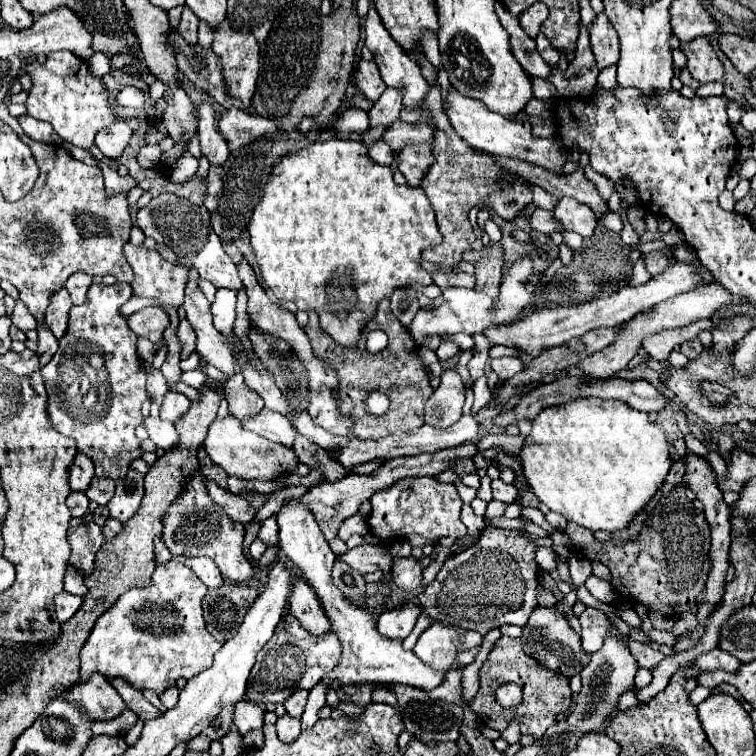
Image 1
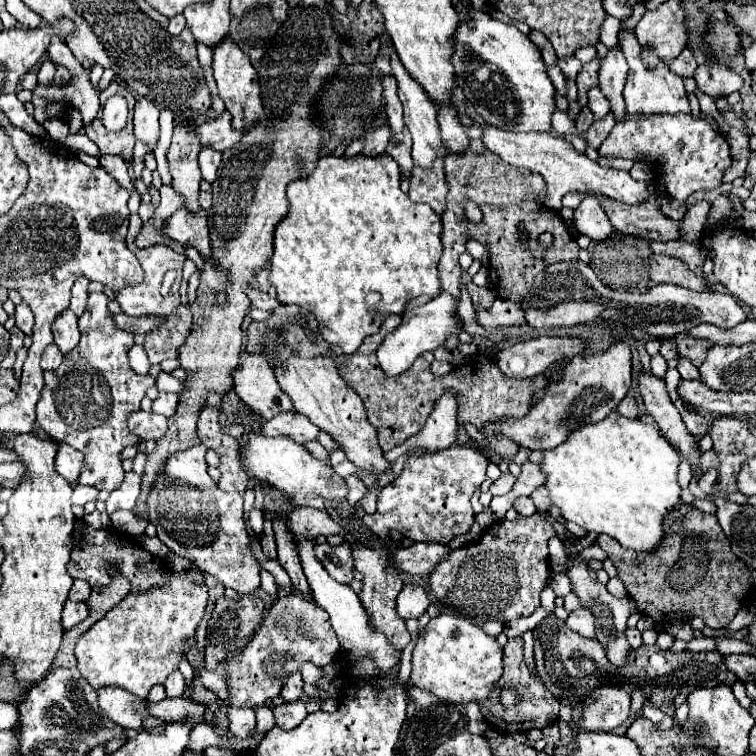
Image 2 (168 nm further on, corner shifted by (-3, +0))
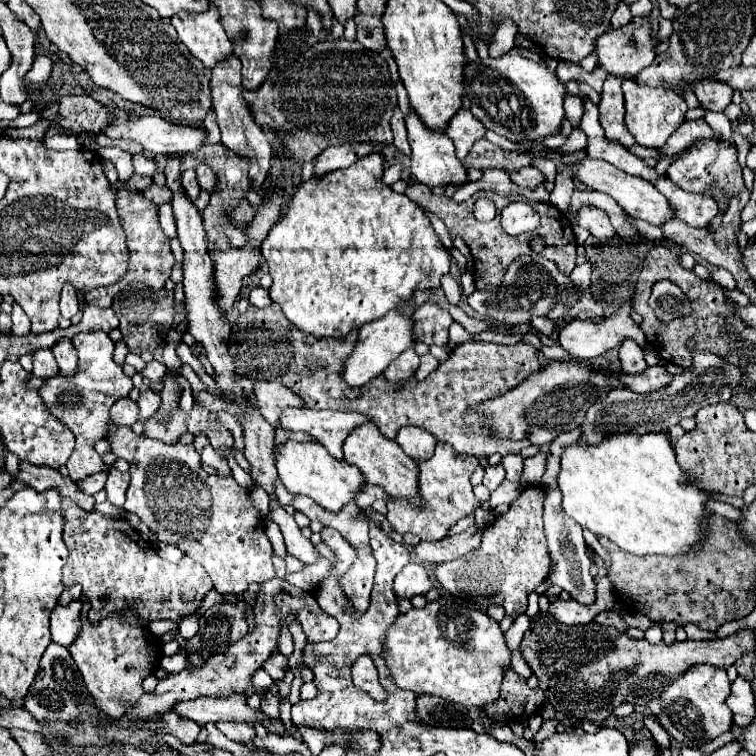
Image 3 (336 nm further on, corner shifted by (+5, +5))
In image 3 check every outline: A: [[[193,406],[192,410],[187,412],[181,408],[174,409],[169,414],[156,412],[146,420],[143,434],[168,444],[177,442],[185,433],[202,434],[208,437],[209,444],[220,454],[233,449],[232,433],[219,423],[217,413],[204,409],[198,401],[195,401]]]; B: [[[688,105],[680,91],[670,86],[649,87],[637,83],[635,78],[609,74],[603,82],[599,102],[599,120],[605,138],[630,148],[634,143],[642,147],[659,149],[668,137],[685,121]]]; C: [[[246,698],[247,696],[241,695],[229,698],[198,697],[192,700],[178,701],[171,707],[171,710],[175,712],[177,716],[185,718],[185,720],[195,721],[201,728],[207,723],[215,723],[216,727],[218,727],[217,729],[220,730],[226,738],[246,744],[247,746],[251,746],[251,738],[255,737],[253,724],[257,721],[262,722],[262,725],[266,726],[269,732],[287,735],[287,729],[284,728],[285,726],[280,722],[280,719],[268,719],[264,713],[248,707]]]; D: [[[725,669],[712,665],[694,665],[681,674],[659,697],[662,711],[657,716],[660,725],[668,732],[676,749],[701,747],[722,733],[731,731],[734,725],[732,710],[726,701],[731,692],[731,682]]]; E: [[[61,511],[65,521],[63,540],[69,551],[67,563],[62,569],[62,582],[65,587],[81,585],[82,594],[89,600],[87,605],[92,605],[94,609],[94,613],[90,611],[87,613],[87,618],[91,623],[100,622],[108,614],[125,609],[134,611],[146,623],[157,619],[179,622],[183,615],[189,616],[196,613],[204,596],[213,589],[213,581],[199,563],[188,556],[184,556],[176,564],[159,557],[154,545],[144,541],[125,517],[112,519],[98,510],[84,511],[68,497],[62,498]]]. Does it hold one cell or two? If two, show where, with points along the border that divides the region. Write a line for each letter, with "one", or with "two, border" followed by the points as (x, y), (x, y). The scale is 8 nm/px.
A: one
B: two, border (623, 78), (620, 87), (624, 99), (624, 123), (636, 142)
C: two, border (215, 724), (219, 720), (244, 721), (252, 724)
D: one
E: one

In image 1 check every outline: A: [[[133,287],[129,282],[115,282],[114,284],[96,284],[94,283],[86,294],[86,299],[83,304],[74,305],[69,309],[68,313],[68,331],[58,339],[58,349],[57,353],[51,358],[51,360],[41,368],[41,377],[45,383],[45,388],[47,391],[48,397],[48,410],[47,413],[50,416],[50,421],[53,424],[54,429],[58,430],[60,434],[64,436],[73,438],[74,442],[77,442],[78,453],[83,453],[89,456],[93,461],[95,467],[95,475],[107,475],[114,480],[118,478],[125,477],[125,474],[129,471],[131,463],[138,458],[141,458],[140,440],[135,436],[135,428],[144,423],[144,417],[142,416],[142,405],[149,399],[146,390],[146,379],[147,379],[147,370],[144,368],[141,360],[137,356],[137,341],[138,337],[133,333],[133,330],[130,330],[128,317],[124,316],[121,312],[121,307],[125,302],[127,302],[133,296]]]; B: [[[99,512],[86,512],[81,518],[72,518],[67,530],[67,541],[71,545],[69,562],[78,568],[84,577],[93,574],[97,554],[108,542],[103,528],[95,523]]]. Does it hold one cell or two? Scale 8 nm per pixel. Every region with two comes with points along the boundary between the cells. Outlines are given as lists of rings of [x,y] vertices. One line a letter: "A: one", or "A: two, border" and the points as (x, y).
A: one
B: one

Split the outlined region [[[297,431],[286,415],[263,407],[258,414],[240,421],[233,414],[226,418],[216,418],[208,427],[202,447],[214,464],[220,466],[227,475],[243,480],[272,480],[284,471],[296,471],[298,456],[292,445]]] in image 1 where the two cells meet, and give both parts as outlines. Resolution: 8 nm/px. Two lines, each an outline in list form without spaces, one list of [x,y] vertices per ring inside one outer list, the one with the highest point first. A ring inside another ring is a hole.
[[[263,407],[258,414],[240,420],[244,430],[253,432],[259,436],[267,438],[275,443],[292,447],[297,431],[293,422],[287,419],[286,415],[274,412],[274,410]]]
[[[228,414],[226,418],[216,418],[212,425],[208,427],[204,450],[214,464],[220,466],[227,475],[236,476],[243,480],[272,480],[276,474],[284,471],[296,471],[298,456],[293,447],[275,443],[267,438],[259,436],[241,427],[239,419],[233,414]]]

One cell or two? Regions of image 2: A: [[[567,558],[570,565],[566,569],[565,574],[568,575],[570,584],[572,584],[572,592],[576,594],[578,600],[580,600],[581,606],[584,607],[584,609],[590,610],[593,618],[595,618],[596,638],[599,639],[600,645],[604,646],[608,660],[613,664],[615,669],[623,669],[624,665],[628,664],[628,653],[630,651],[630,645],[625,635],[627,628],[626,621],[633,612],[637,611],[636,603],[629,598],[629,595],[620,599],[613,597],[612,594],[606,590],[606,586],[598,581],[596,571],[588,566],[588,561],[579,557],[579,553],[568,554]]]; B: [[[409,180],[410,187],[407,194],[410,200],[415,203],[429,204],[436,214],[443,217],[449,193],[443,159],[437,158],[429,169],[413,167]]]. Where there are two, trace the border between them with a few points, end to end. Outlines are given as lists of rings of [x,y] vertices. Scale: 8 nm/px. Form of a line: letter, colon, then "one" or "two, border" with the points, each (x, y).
A: one
B: one

